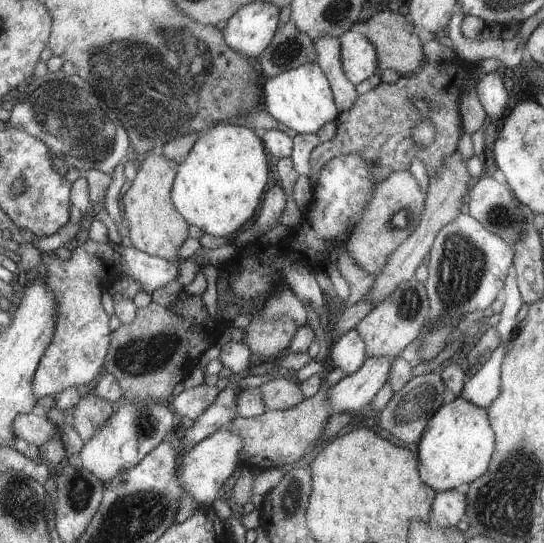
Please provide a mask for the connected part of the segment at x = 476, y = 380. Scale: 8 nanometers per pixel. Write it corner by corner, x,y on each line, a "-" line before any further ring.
513,270
513,274
507,274
507,286
503,286
505,306
503,306
503,310
499,314
499,322
495,326
497,346
491,350
491,356
479,366
479,370
473,376
467,376
467,382
463,388
463,398
469,404
475,404
477,408
483,408
483,410
487,410
491,400
497,398
497,394
499,394
501,360
503,360
503,356
507,352
507,344
517,328
515,314
523,306
515,278
517,278
517,274

